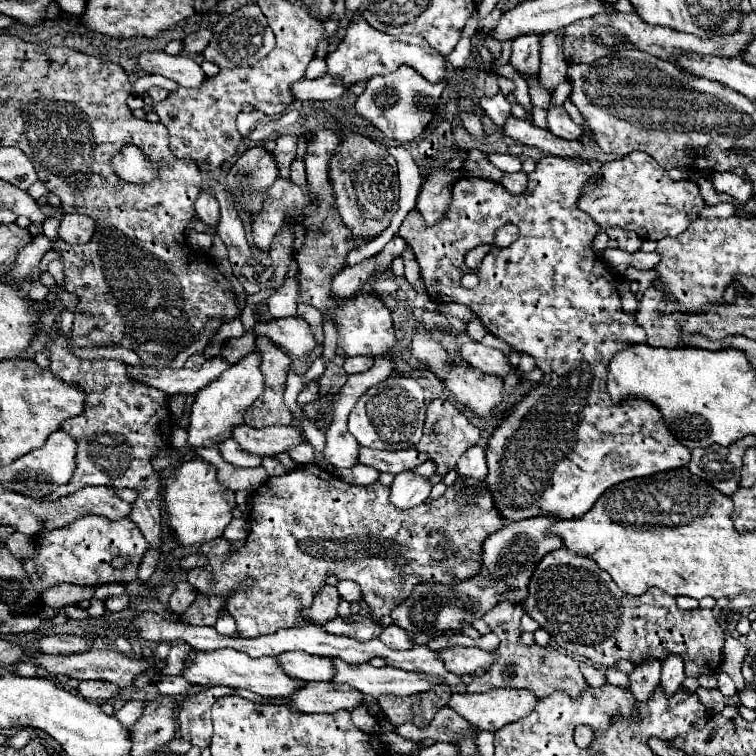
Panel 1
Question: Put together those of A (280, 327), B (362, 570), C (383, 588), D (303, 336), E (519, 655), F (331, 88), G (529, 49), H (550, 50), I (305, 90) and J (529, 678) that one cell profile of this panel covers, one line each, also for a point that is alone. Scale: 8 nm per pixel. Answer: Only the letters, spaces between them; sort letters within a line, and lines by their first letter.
A D
B C
E J
F I
G
H

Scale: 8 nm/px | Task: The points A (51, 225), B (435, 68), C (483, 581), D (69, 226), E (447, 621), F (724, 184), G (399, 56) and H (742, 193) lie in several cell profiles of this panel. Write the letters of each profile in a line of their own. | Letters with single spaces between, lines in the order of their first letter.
A
B G
C E
D
F H

